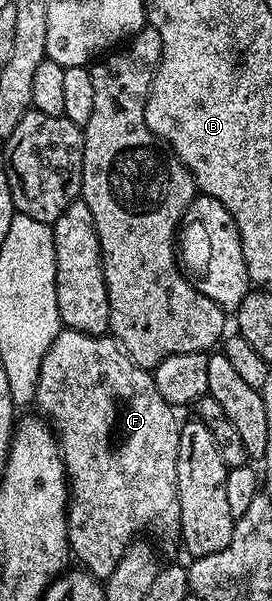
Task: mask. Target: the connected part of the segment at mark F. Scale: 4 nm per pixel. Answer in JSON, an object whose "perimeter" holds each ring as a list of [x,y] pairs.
{"perimeter":[[[63,328],[52,340],[50,351],[44,356],[40,364],[40,374],[38,376],[38,387],[34,397],[36,406],[43,410],[41,413],[48,419],[57,439],[58,446],[62,449],[62,459],[66,465],[66,477],[68,479],[68,505],[66,507],[66,527],[68,528],[68,540],[75,559],[79,558],[81,565],[88,573],[95,578],[104,580],[116,568],[118,558],[128,543],[141,530],[146,530],[151,526],[158,534],[163,534],[166,538],[177,539],[180,534],[180,500],[178,499],[178,489],[176,488],[176,448],[180,444],[180,418],[177,418],[175,407],[170,406],[164,396],[154,383],[153,373],[145,370],[143,366],[138,366],[130,358],[129,354],[118,344],[118,339],[113,336],[103,336],[100,334],[81,334],[75,330]]]}

